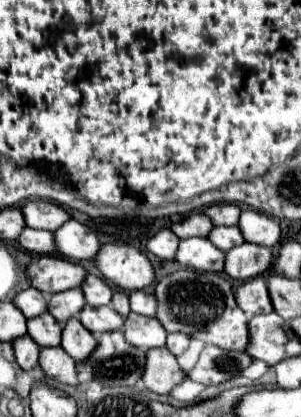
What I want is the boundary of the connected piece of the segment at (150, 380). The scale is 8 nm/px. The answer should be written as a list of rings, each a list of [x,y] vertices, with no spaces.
[[[156,347],[146,351],[146,367],[142,373],[142,381],[152,393],[170,393],[170,389],[176,387],[182,379],[184,371],[180,369],[176,357],[168,353],[168,349]]]

